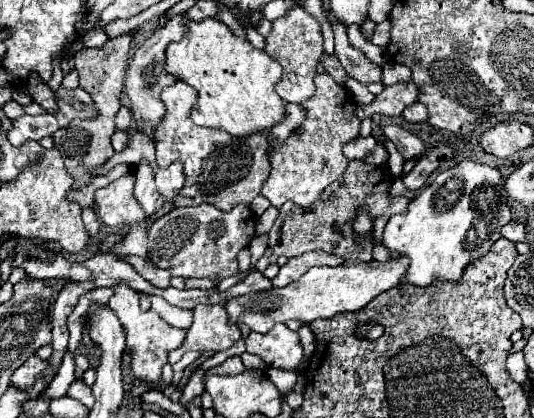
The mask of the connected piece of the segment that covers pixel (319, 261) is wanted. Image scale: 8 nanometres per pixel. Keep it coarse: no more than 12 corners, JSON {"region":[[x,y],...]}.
{"region":[[321,251],[289,259],[271,281],[273,287],[297,281],[311,267],[335,267],[343,259]]}

